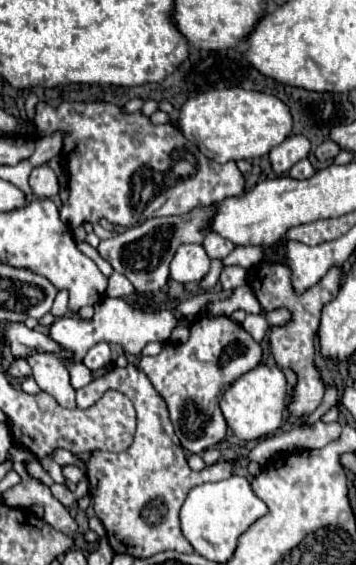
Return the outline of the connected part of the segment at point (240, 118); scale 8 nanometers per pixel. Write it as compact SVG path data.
M224 88L190 98L180 110L180 130L200 148L200 152L204 152L204 156L224 164L228 160L250 160L268 154L290 136L292 116L288 106L272 94Z

